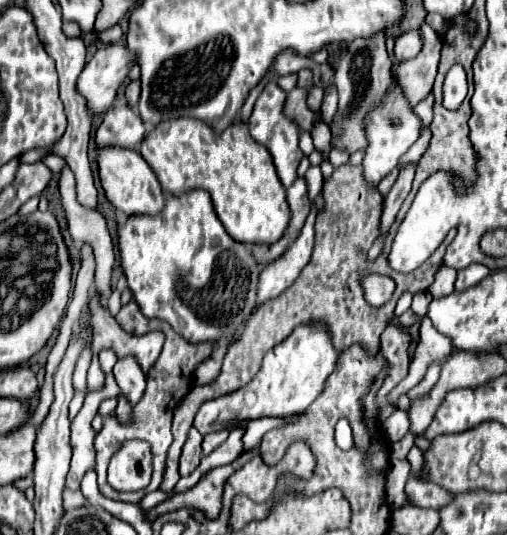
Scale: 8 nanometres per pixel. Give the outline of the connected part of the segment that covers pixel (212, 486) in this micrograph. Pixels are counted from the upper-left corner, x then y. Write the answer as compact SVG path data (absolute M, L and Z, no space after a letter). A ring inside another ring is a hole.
M249 450L245 454L241 454L235 462L227 464L227 466L217 466L213 470L209 470L207 474L201 476L201 480L179 494L169 496L165 502L161 502L159 506L151 508L149 514L153 514L155 518L167 510L171 510L169 506L199 506L201 510L205 510L205 514L209 514L209 518L217 518L219 510L221 510L221 494L223 494L223 484L229 478L229 474L233 474L235 470L239 470L245 462L249 462L253 456L257 456L259 450Z

